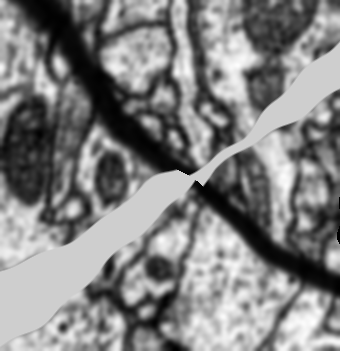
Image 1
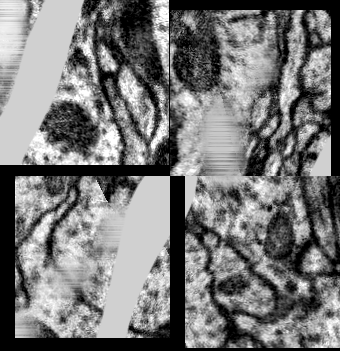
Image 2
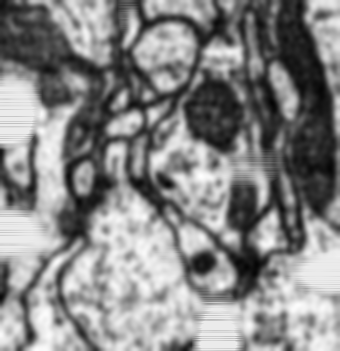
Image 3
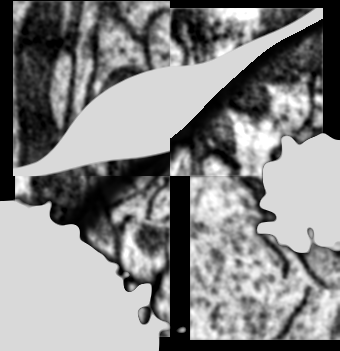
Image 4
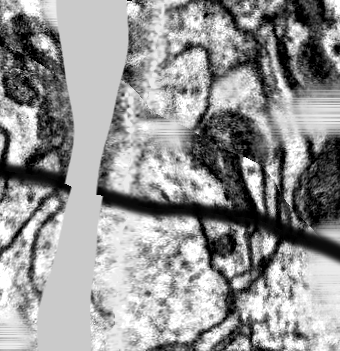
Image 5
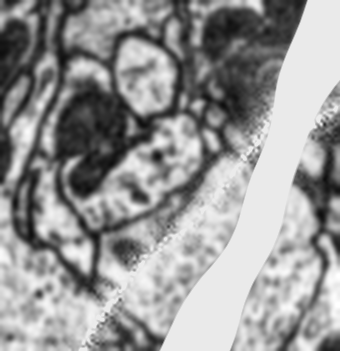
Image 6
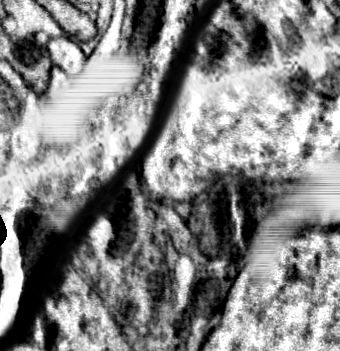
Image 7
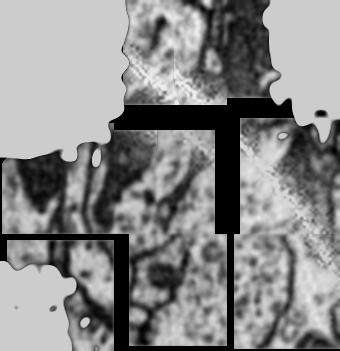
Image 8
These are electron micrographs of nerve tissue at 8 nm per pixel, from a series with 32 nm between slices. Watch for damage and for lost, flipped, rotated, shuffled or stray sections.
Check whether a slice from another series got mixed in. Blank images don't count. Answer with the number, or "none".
7

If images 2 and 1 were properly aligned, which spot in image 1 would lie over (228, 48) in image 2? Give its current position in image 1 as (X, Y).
(234, 19)

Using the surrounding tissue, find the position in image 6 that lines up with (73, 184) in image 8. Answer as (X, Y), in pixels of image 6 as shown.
(13, 165)

